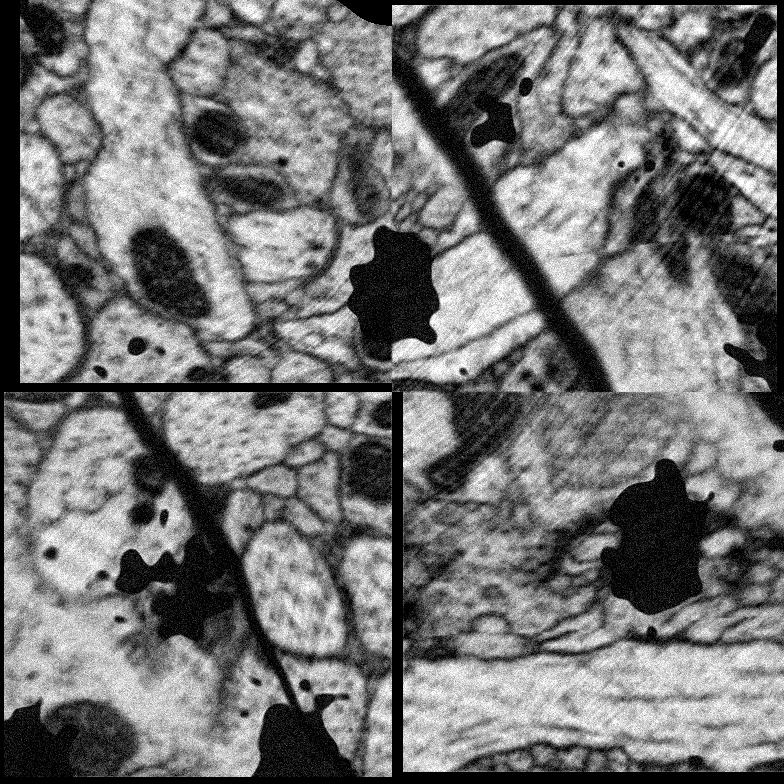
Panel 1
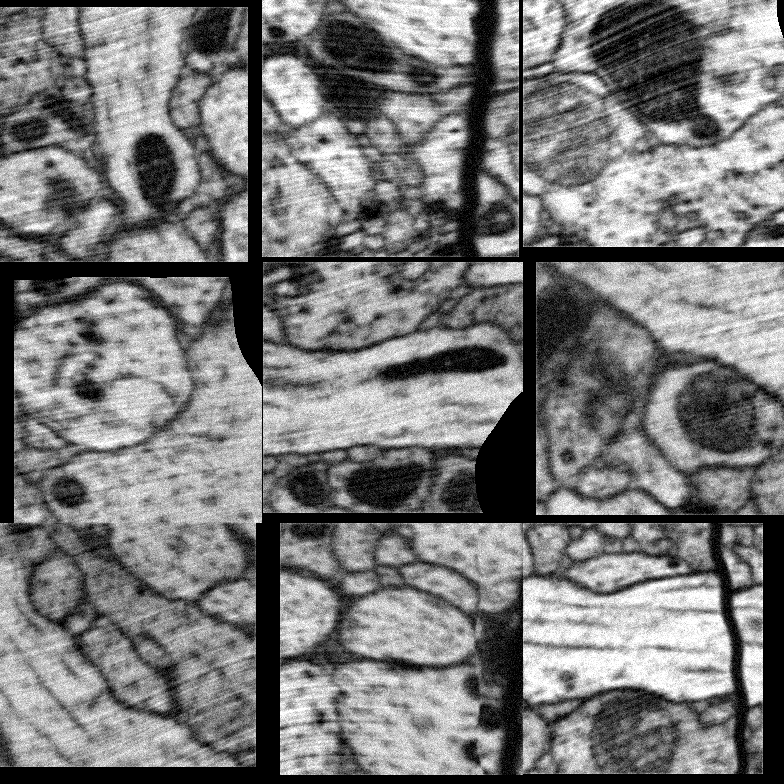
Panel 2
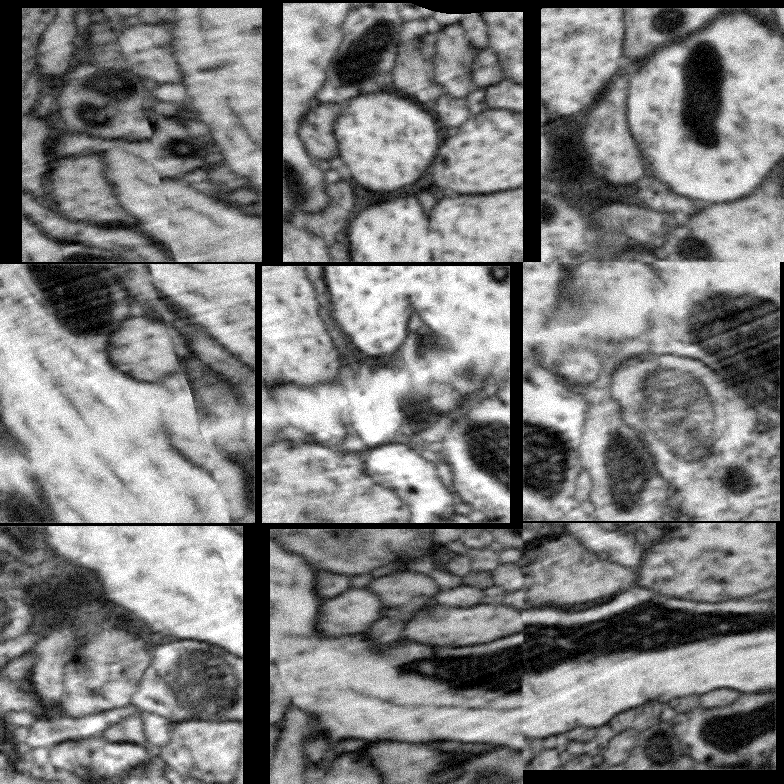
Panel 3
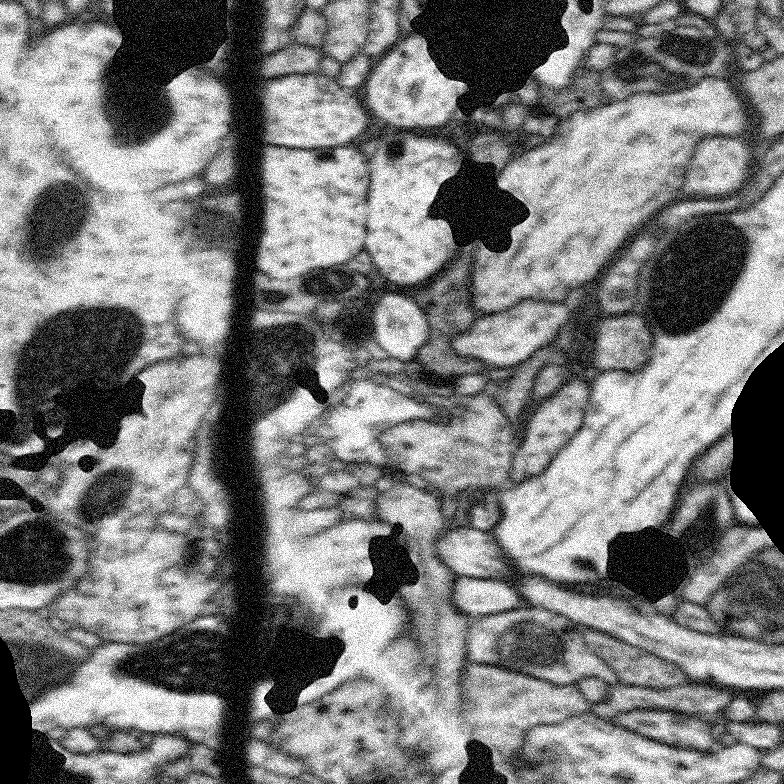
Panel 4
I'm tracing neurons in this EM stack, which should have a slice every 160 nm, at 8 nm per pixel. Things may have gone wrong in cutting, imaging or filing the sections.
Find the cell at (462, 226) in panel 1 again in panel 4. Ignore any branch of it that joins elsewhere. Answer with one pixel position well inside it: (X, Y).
(471, 551)

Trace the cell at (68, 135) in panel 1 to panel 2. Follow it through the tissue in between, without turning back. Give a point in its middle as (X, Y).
(184, 104)

